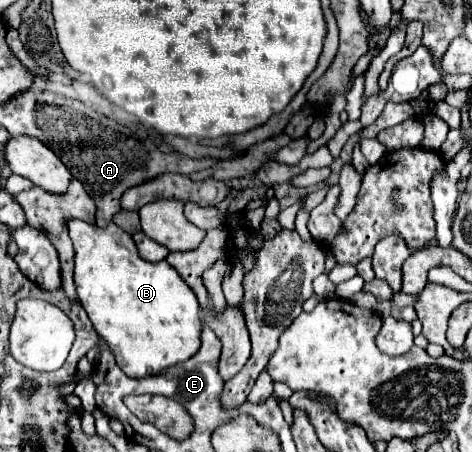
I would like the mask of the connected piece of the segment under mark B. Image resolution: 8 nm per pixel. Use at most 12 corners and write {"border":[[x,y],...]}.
{"border":[[69,220],[75,286],[127,376],[199,350],[199,304],[133,238]]}

